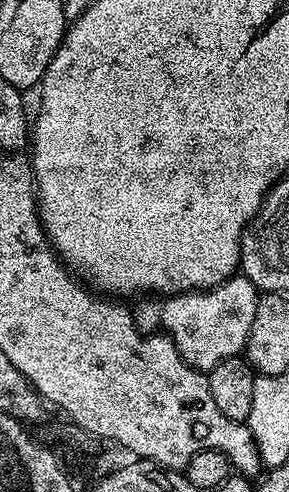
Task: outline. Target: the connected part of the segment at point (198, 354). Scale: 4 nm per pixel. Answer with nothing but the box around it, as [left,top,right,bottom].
[161,273,258,373]

